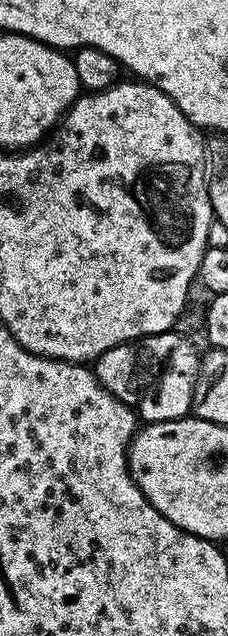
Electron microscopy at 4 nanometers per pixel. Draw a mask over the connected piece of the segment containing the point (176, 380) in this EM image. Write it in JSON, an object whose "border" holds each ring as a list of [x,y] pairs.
{"border":[[[178,330],[162,331],[156,335],[148,335],[142,340],[141,355],[151,366],[151,392],[146,392],[141,403],[141,419],[143,423],[156,423],[157,421],[177,421],[188,418],[192,414],[191,402],[193,401],[193,389],[195,388],[195,378],[201,358],[200,348],[195,348],[183,335],[178,335]]]}

